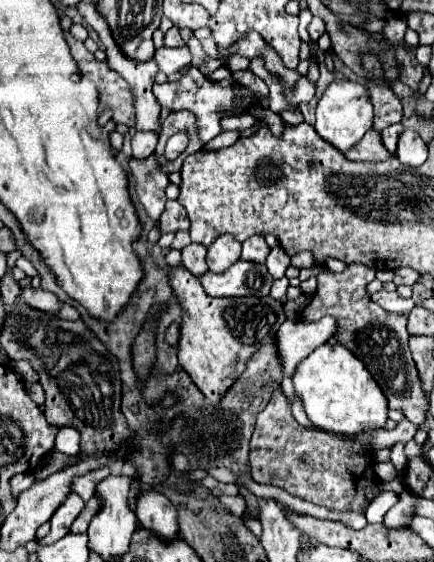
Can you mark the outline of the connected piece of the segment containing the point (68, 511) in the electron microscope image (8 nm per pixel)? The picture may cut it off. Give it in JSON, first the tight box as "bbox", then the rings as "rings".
{"bbox":[39,493,85,545],"rings":[[[71,493],[67,497],[67,501],[53,513],[53,517],[51,517],[51,531],[39,543],[41,545],[51,545],[51,543],[59,541],[61,537],[65,537],[83,507],[85,507],[85,503],[81,501],[81,497],[77,497],[77,493]]]}

